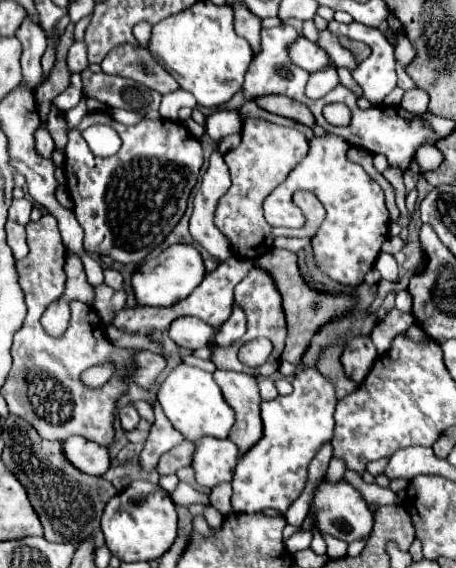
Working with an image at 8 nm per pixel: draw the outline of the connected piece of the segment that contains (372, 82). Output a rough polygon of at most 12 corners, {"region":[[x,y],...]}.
{"region":[[330,21],[336,36],[370,45],[352,77],[380,105],[396,87],[394,49],[378,29]]}

